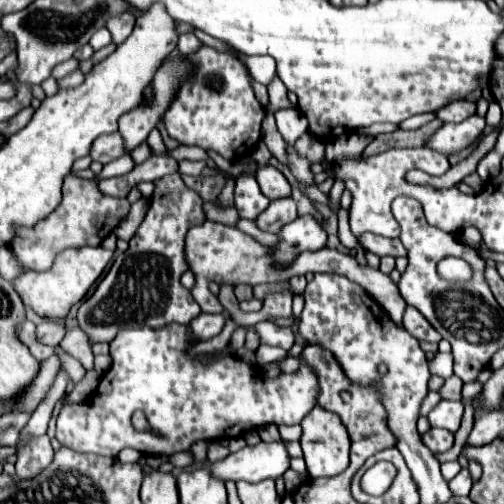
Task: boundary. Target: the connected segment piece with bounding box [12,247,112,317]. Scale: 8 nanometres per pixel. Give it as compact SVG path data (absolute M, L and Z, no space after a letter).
M80 247L80 249L64 249L56 255L54 265L48 271L22 271L12 283L16 293L20 295L24 307L30 307L40 317L66 317L70 307L76 305L88 289L102 275L106 265L112 259L112 251L104 247Z

